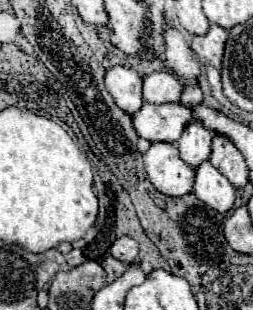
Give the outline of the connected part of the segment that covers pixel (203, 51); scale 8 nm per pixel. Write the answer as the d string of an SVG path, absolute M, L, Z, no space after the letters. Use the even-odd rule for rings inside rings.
M212 25L206 35L196 35L192 37L192 51L200 57L202 63L214 65L216 69L222 67L222 55L224 55L224 43L226 43L228 31Z

